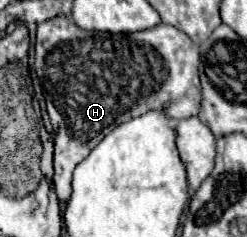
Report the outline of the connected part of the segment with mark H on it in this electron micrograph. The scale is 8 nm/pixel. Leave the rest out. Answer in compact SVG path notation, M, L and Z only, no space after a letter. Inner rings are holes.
M55 19L37 27L35 49L37 75L55 129L53 187L61 205L71 195L73 169L107 131L151 109L165 109L173 121L199 113L199 45L171 25L159 23L153 29L111 35L83 31L67 19Z

